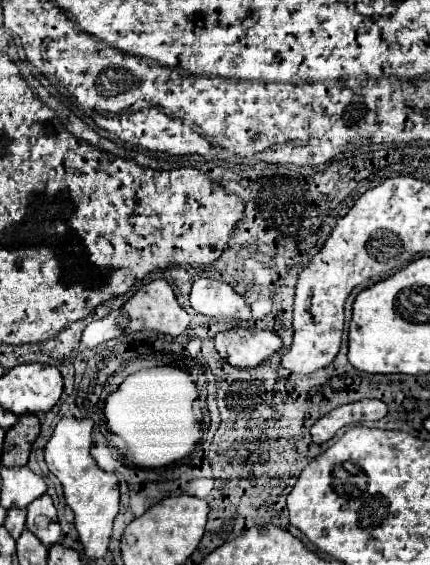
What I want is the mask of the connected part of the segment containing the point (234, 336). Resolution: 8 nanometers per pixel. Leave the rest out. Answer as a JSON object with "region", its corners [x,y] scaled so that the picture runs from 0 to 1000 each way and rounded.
{"region":[[[547,577],[500,595],[505,623],[551,651],[588,651],[658,612],[653,598],[626,584]]]}

